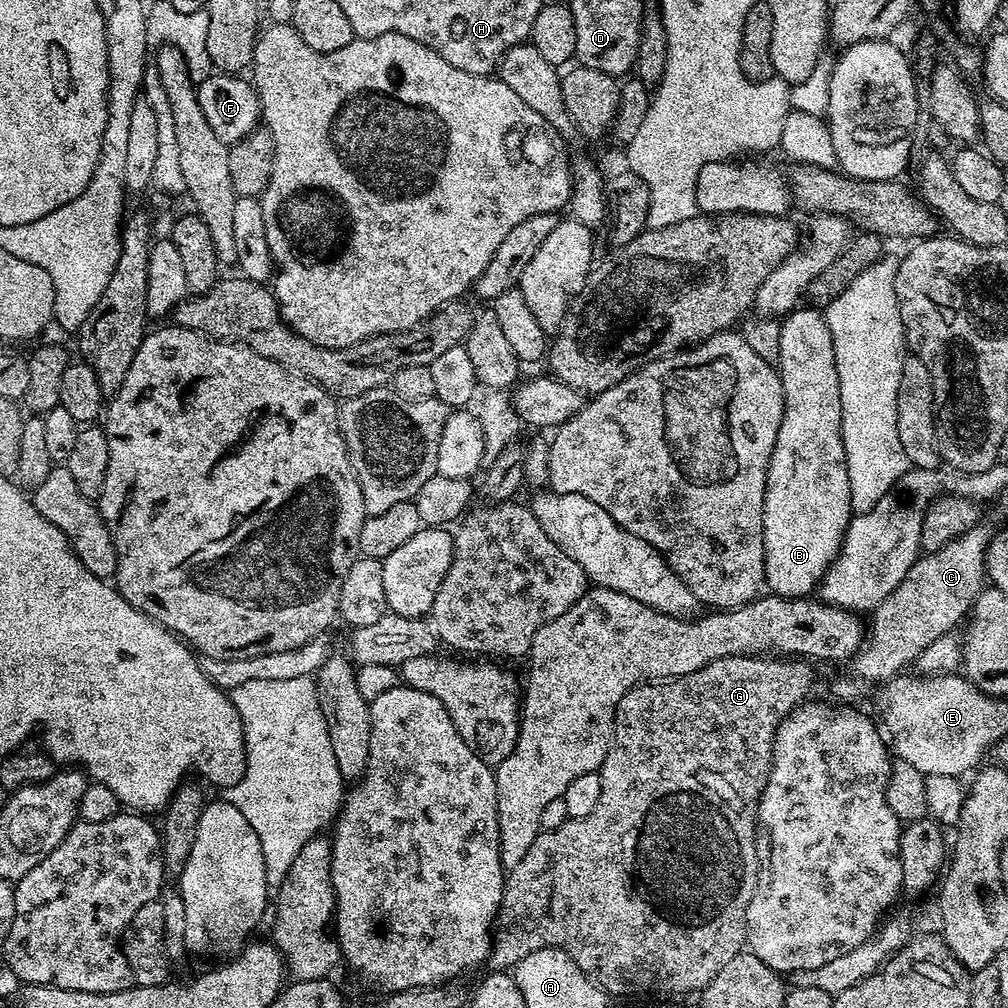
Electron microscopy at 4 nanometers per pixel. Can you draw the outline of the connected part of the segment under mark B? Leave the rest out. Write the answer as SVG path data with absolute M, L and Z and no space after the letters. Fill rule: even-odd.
M800 306L783 317L782 346L778 371L784 387L784 417L770 458L764 495L764 582L769 593L789 598L808 598L817 591L822 577L840 553L848 524L854 515L850 498L850 478L842 442L842 398L838 386L838 366L834 338L823 311Z

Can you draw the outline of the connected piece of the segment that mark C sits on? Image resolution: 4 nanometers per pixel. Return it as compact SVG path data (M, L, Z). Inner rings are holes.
M981 522L974 525L966 534L946 542L933 552L924 552L910 570L906 570L906 578L898 582L894 591L878 605L871 613L870 627L866 632L866 643L850 661L852 672L856 676L861 676L864 680L869 680L875 686L883 685L894 676L899 676L905 671L907 666L915 665L917 658L930 646L930 642L938 642L938 638L949 635L956 623L963 621L971 613L972 604L978 598L978 594L986 587L986 569L984 559L988 553L988 543L994 535L993 529Z

